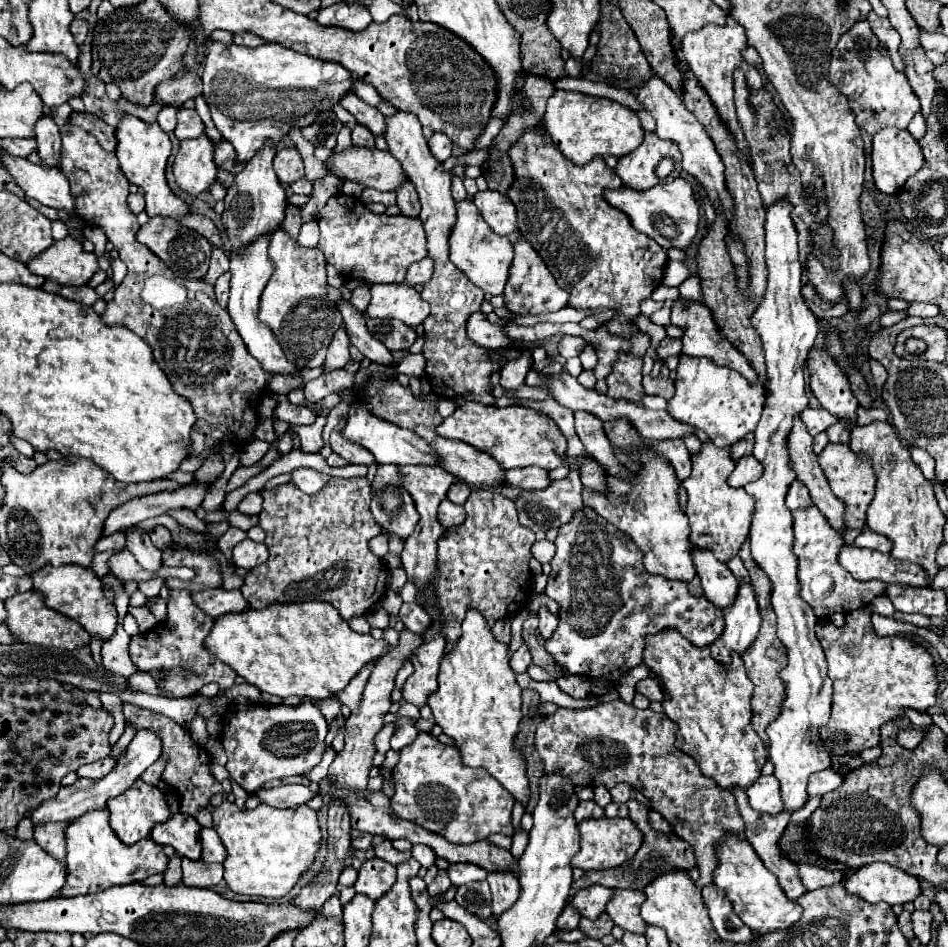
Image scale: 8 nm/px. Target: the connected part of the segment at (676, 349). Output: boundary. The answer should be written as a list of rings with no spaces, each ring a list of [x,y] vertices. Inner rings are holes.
[[[667,336],[665,340],[659,342],[659,346],[657,346],[657,356],[659,356],[661,360],[665,360],[665,358],[669,358],[669,356],[673,356],[673,354],[681,354],[681,340]]]

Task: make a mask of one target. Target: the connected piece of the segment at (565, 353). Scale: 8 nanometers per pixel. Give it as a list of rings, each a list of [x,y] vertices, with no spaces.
[[[563,336],[561,342],[559,342],[559,354],[563,358],[573,358],[573,356],[579,356],[579,352],[587,346],[587,342],[579,336]]]

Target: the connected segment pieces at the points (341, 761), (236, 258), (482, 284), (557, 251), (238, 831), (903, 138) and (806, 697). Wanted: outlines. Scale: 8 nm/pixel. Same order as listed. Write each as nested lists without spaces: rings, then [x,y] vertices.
[[[403,630],[399,634],[399,644],[389,654],[385,654],[385,658],[377,660],[377,664],[367,680],[367,686],[363,690],[363,698],[361,698],[359,708],[353,710],[345,722],[345,730],[343,730],[345,732],[345,746],[341,752],[337,752],[333,764],[329,766],[329,776],[335,776],[337,788],[365,790],[367,776],[373,766],[373,754],[377,752],[375,750],[375,736],[383,728],[383,716],[391,708],[391,692],[395,688],[395,676],[403,668],[403,664],[415,654],[415,650],[417,650],[417,646],[421,646],[421,642],[423,642],[423,638],[419,634]]]
[[[257,238],[257,242],[253,242],[253,246],[249,246],[249,250],[241,250],[241,254],[231,254],[231,296],[229,296],[229,316],[237,328],[237,332],[241,334],[249,354],[253,358],[259,360],[261,368],[265,372],[271,374],[281,374],[281,376],[295,376],[299,374],[301,366],[295,362],[289,362],[285,358],[285,352],[281,350],[277,338],[273,336],[273,332],[269,330],[269,326],[265,326],[259,318],[259,296],[265,288],[265,282],[271,278],[273,272],[273,262],[269,262],[267,256],[267,246],[269,246],[269,238]]]
[[[471,200],[457,202],[457,224],[449,238],[451,262],[485,294],[501,296],[509,280],[509,268],[513,262],[513,244],[505,236],[497,236],[481,218],[477,206]]]
[[[537,124],[529,126],[509,148],[507,154],[513,162],[515,172],[515,180],[509,186],[507,196],[517,208],[517,228],[523,234],[523,238],[539,252],[545,266],[553,272],[557,284],[569,292],[569,304],[577,310],[593,310],[593,314],[599,314],[601,310],[609,308],[619,310],[623,314],[611,320],[607,328],[613,334],[623,336],[637,332],[629,322],[641,312],[639,302],[643,298],[649,298],[651,292],[661,284],[667,266],[665,262],[669,258],[657,242],[633,230],[633,226],[629,226],[629,218],[605,200],[605,190],[619,190],[623,188],[623,182],[617,178],[617,174],[613,174],[613,170],[605,164],[601,156],[593,158],[583,166],[569,162],[539,130]]]
[[[223,800],[223,804],[213,812],[213,824],[227,848],[227,860],[223,862],[225,882],[233,892],[245,896],[285,896],[311,868],[323,840],[317,812],[309,806],[279,810],[259,804],[255,810],[239,810],[235,804]]]
[[[883,128],[873,136],[871,160],[873,182],[883,194],[895,194],[923,166],[919,142],[897,128]]]
[[[783,198],[767,208],[767,292],[753,314],[753,328],[761,334],[767,366],[767,400],[763,416],[755,430],[753,456],[763,464],[763,476],[745,486],[745,492],[755,498],[755,514],[751,526],[751,558],[771,580],[771,606],[777,614],[777,638],[785,646],[787,666],[779,672],[785,684],[785,700],[781,714],[767,726],[769,758],[775,764],[775,778],[781,784],[785,810],[799,810],[807,802],[807,780],[811,774],[829,768],[829,750],[825,748],[819,728],[829,722],[833,686],[827,676],[827,660],[815,636],[817,618],[813,608],[801,602],[797,582],[797,556],[793,554],[793,518],[785,506],[785,496],[795,480],[787,450],[787,436],[793,420],[807,408],[803,364],[807,352],[819,334],[819,324],[801,296],[801,262],[797,248],[797,230],[791,220],[791,202]]]

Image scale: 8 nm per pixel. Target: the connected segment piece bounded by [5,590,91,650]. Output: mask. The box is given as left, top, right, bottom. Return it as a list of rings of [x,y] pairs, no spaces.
[[[23,592],[23,594],[15,594],[13,598],[7,600],[7,626],[9,630],[17,636],[19,642],[27,642],[27,644],[35,644],[35,646],[47,646],[47,648],[61,648],[61,650],[73,650],[77,646],[89,644],[91,636],[87,634],[87,630],[83,630],[75,620],[57,614],[55,610],[45,606],[45,596],[37,594],[37,592]]]

